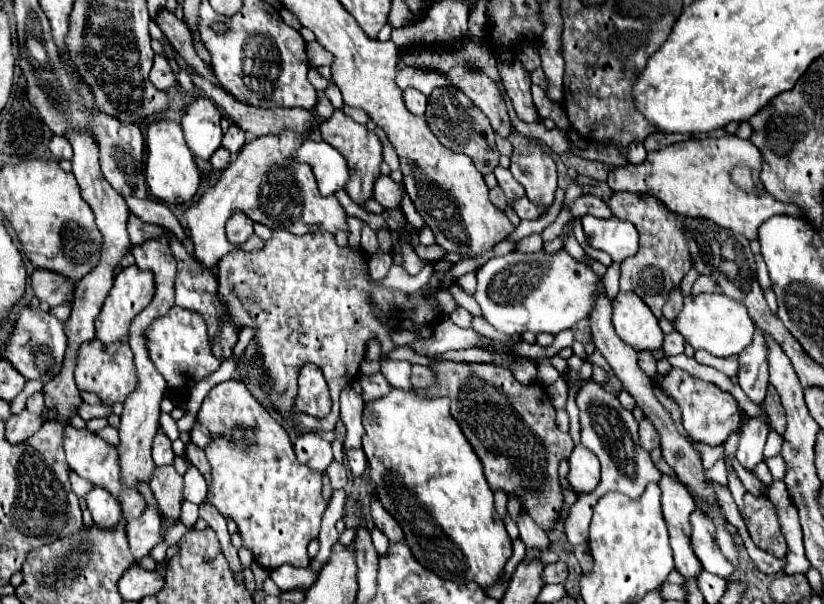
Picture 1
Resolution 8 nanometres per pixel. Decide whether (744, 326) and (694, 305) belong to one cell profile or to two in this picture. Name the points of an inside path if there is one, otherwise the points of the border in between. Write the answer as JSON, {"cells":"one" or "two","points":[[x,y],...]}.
{"cells":"one","points":[[719,323]]}

